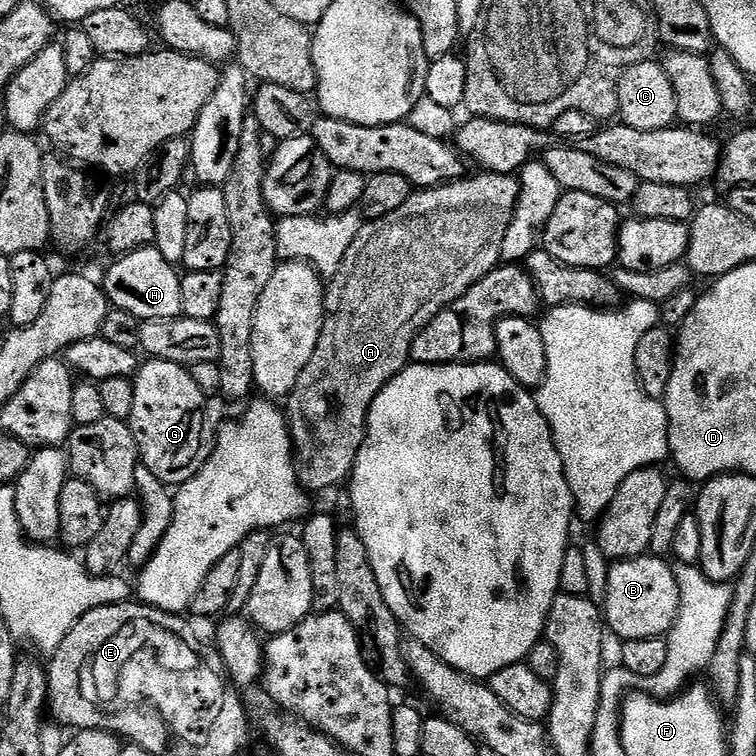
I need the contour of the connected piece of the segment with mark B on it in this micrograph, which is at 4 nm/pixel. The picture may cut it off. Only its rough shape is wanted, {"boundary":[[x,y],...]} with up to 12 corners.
{"boundary":[[651,554],[609,567],[603,623],[621,641],[667,637],[673,565]]}

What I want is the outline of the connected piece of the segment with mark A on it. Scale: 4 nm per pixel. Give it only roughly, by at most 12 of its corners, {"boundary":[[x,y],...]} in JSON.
{"boundary":[[481,171],[361,223],[286,397],[296,479],[343,485],[412,339],[498,266]]}

